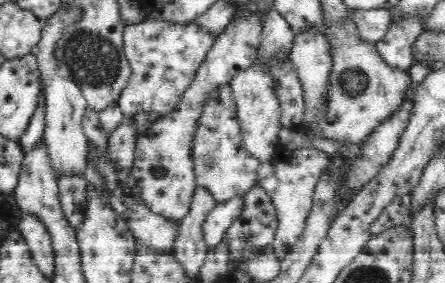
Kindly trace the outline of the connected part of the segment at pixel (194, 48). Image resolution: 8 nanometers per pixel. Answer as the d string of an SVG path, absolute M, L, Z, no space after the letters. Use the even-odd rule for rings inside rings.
M148 18L126 25L123 53L132 73L116 102L122 113L134 115L136 112L147 112L151 120L156 122L168 112L176 110L182 94L192 84L215 40L216 34L204 31L196 21L176 24L164 19Z

